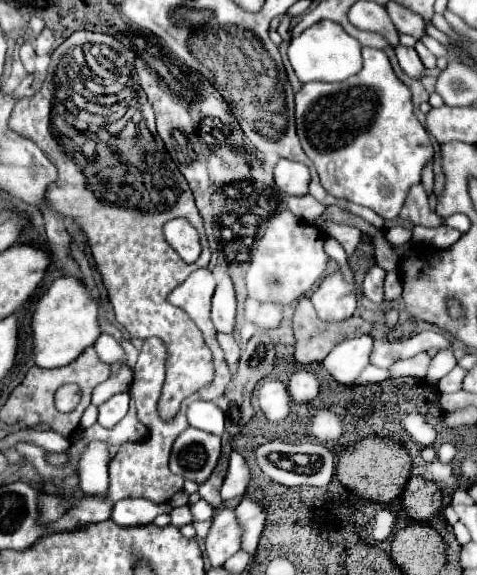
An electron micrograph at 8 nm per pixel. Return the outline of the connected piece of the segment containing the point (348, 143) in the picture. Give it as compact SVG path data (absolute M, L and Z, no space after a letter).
M362 48L362 58L364 68L350 80L338 84L308 82L300 88L296 94L296 132L302 150L316 166L320 182L328 194L372 208L384 220L392 220L400 214L410 186L420 182L422 166L432 158L434 150L428 132L414 116L410 90L394 74L386 52Z

